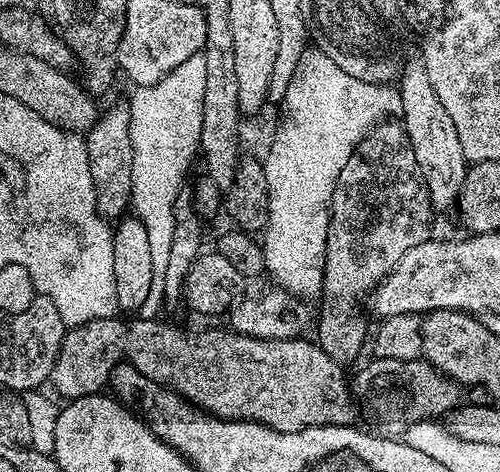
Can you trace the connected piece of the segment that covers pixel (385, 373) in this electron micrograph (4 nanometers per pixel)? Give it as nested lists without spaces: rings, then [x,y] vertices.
[[[375,357],[356,377],[353,377],[353,393],[381,420],[400,427],[406,427],[413,421],[442,418],[450,414],[461,401],[460,382],[433,368],[426,359],[406,361]]]

